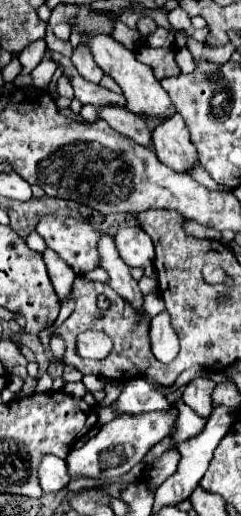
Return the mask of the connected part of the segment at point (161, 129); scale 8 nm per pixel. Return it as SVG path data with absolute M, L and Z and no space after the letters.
M179 113L163 119L151 135L153 151L167 167L183 173L185 167L197 163L197 151L189 141L189 131Z

